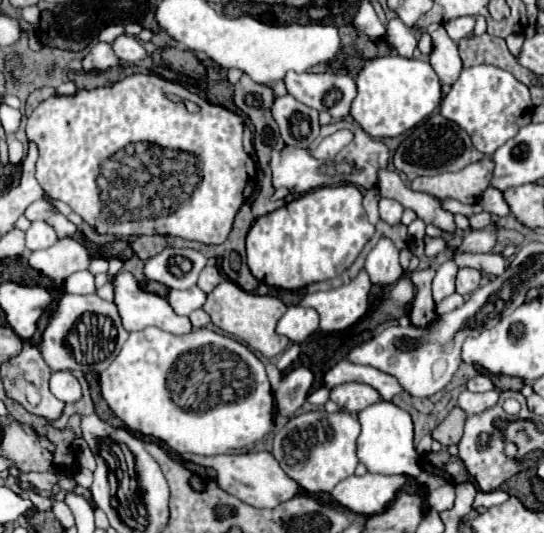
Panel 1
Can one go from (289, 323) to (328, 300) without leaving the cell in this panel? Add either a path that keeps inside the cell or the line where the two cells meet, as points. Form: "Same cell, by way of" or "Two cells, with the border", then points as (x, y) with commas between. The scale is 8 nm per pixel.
Two cells, with the border (300, 304), (301, 307), (311, 308), (317, 311), (320, 317), (319, 329)

